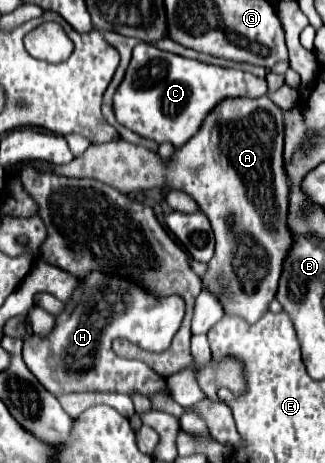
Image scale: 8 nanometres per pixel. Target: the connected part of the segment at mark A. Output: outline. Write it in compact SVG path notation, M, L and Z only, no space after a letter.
M219 105L201 125L199 133L191 137L181 149L177 149L169 163L165 163L157 153L143 147L135 147L127 141L109 141L101 145L91 145L83 155L75 157L69 165L53 165L47 161L23 161L33 163L39 171L53 171L65 177L77 179L97 179L109 187L119 189L119 193L137 193L147 189L161 189L169 185L189 193L197 205L211 221L215 231L215 257L207 263L207 271L201 275L203 289L211 291L223 305L225 315L237 315L247 323L259 321L269 303L275 299L283 261L291 251L291 229L287 223L289 209L289 181L283 167L283 111L277 105Z

